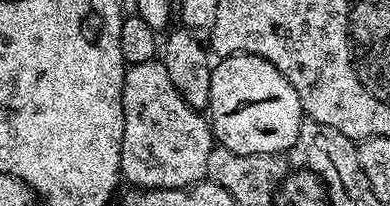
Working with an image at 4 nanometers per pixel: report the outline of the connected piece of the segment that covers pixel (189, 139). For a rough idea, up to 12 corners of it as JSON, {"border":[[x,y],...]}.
{"border":[[158,60],[121,81],[121,172],[189,188],[213,133]]}

